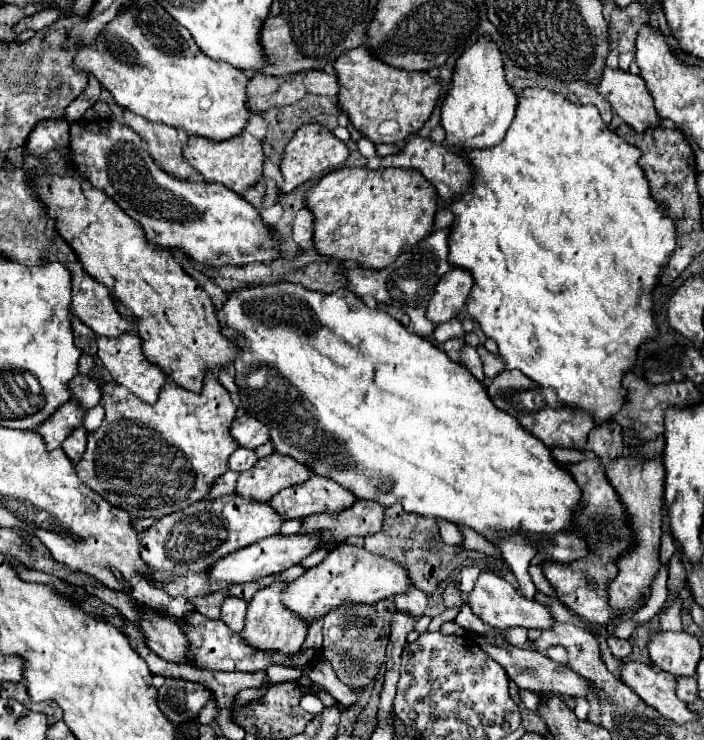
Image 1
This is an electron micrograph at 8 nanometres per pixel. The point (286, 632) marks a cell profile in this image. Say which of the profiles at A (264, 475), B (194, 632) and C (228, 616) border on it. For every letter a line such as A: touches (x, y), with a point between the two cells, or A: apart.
A: apart
B: touches (264, 650)
C: touches (244, 619)

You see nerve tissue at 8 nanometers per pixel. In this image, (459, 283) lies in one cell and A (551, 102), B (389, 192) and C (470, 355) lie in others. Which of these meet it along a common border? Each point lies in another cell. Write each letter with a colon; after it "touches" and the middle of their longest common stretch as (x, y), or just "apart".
A: touches (471, 278)
B: apart
C: apart

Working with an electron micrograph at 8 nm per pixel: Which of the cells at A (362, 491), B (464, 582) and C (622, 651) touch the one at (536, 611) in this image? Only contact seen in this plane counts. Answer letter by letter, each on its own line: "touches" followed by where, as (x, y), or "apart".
A: touches (524, 596)
B: touches (474, 582)
C: apart

